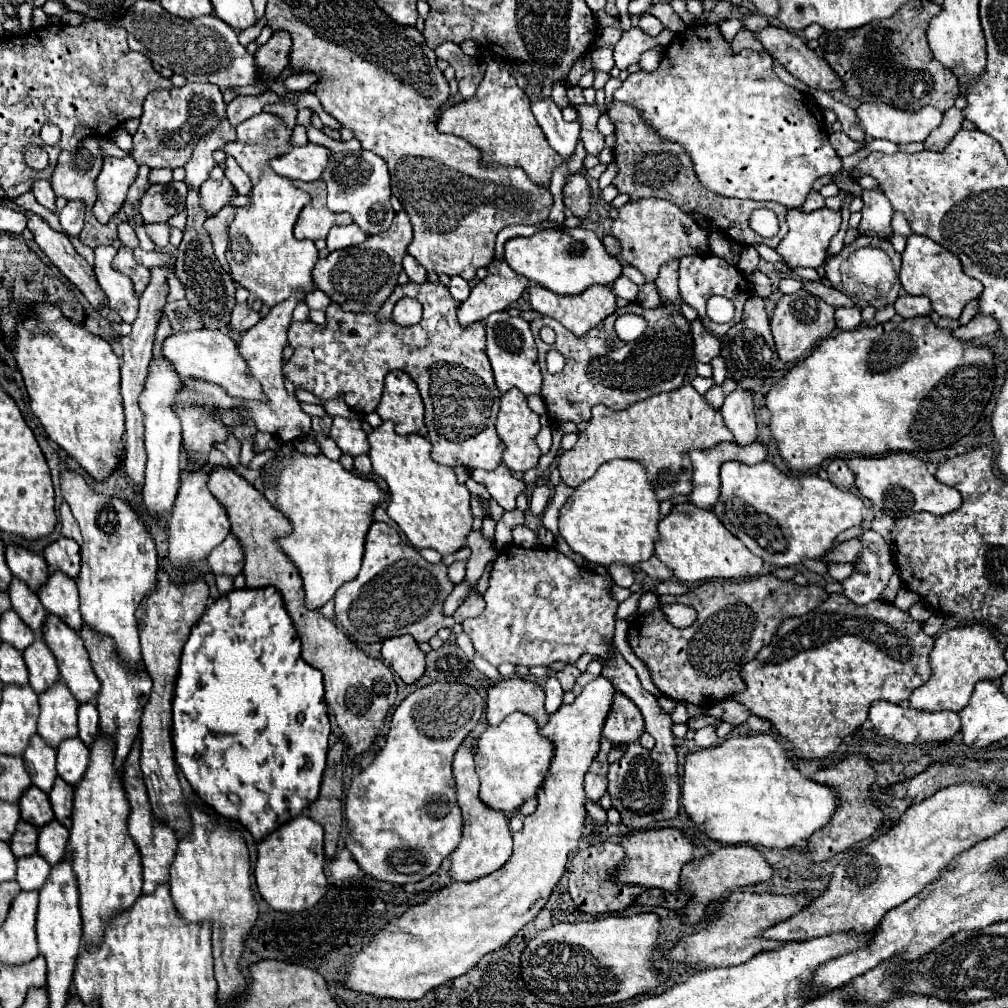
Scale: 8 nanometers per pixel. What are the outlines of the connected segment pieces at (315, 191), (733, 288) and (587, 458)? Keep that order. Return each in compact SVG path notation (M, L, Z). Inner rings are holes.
M292 180L292 184L304 192L310 194L312 202L306 204L296 220L294 226L294 236L298 240L308 238L308 240L320 240L326 238L328 230L336 224L352 224L352 218L348 214L334 214L326 208L326 188L322 180L316 182L300 182Z
M710 254L710 256L684 256L680 260L680 296L686 304L690 304L696 312L698 312L698 318L702 320L704 328L710 330L714 336L722 338L740 318L742 318L742 312L744 312L744 304L746 300L752 296L752 290L750 290L750 284L748 280L744 278L744 274L734 268L732 264L728 264L726 260ZM714 294L724 294L726 298L730 298L736 306L736 318L730 322L730 324L714 324L708 316L706 316L706 300Z
M682 386L674 392L640 400L622 412L598 406L584 430L578 432L576 446L558 458L558 470L562 482L576 488L606 460L630 458L644 466L658 502L664 502L672 494L688 494L692 490L692 464L688 452L692 448L714 448L720 442L734 442L734 434L726 428L722 414L710 408L704 396L700 396L692 386Z

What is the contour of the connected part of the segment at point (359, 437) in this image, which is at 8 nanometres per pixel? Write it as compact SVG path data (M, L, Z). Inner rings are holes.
M334 418L330 438L338 444L338 448L344 454L350 454L352 458L360 454L368 454L370 446L366 440L366 432L360 426L360 420L348 420L348 418Z

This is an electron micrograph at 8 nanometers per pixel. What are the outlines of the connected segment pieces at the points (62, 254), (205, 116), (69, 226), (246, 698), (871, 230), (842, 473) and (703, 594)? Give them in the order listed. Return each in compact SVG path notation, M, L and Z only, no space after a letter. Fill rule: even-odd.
M22 210L28 218L28 230L34 234L38 248L50 258L50 262L84 294L84 298L100 308L106 304L106 296L96 282L92 266L74 250L70 238L64 232L56 232L48 222L32 212Z
M186 84L172 90L150 92L144 102L140 128L134 134L132 158L138 164L154 168L178 168L192 158L192 150L200 138L214 130L226 116L226 104L220 88L214 84Z
M70 200L60 210L60 224L68 236L78 236L84 224L84 204L80 204L78 200Z
M258 588L258 590L232 590L224 596L220 596L198 620L198 624L192 628L192 634L188 642L184 644L182 658L180 658L180 670L172 700L172 740L174 740L174 756L176 764L198 794L198 798L214 808L220 816L228 820L238 820L256 842L264 840L268 834L272 834L276 828L286 824L288 820L296 818L298 814L308 808L320 792L322 772L326 766L326 752L328 752L328 736L330 736L330 720L328 720L328 708L324 702L324 686L322 686L322 674L306 664L300 656L300 640L296 636L296 630L292 626L292 620L282 604L282 596L276 588ZM230 798L240 798L240 804L234 804Z
M864 190L862 194L864 208L862 208L862 222L858 226L858 232L864 236L876 236L876 238L888 238L892 234L890 220L892 220L892 204L884 196L882 190Z
M834 458L826 472L828 472L828 480L834 486L844 488L844 490L850 490L854 486L854 474L852 474L852 470L846 466L846 462L842 458Z
M772 574L754 578L754 580L742 580L742 582L708 582L702 584L682 596L660 596L660 608L654 610L652 614L638 614L628 628L628 642L634 650L634 654L648 666L650 674L652 674L652 682L658 686L658 690L672 698L672 700L684 700L684 702L692 702L696 706L708 708L724 698L730 698L732 694L744 692L746 684L740 676L740 668L754 660L756 654L770 644L770 640L774 638L778 626L786 620L786 618L796 618L796 616L804 616L810 610L816 610L824 600L828 598L826 590L820 586L798 586L792 580L778 580ZM668 604L686 604L690 608L696 610L698 618L692 626L688 628L676 628L672 626L666 616L662 606Z

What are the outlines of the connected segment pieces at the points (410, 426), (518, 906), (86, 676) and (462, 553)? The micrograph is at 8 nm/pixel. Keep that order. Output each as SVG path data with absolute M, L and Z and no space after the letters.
M394 370L386 376L384 394L376 412L382 420L392 420L398 434L426 436L422 396L416 382L402 370Z
M598 676L592 680L582 694L572 704L562 704L558 712L554 712L540 734L550 738L556 746L556 754L552 758L552 766L548 768L548 778L540 786L538 808L532 816L524 818L524 830L514 834L514 852L504 864L504 868L482 876L472 882L452 882L430 896L426 902L410 908L404 916L396 922L388 924L384 930L376 934L376 938L358 954L354 956L352 964L348 966L348 976L344 978L344 986L358 990L362 994L380 996L380 998L396 998L396 1000L418 1000L432 988L448 982L450 978L462 976L468 968L472 968L484 954L498 950L504 946L524 924L534 920L534 916L544 908L548 902L556 882L566 870L568 854L578 848L578 842L584 834L584 820L586 820L586 796L584 796L584 774L588 772L592 760L600 750L600 738L604 722L612 710L612 698L616 688L612 680Z
M48 616L46 622L44 622L44 640L46 640L48 648L52 650L56 662L58 662L58 668L60 668L60 676L66 682L66 686L70 688L70 692L74 694L74 698L80 704L84 704L84 702L94 704L96 696L100 692L100 682L98 682L98 676L92 670L90 656L88 656L88 650L86 650L82 638L76 632L72 632L72 628L68 628L58 616Z
M463 547L453 554L444 556L442 558L442 562L446 566L449 566L456 561L467 561L468 558L470 557L470 554L471 554L470 548L469 547Z

